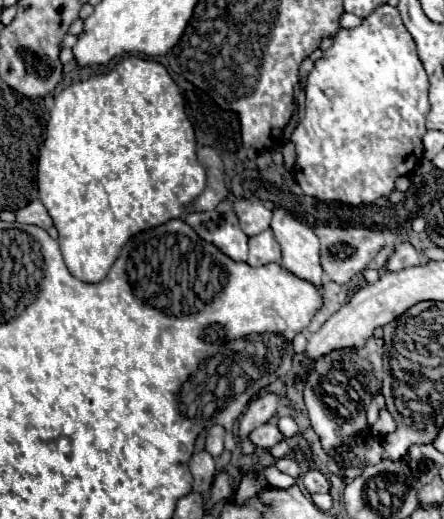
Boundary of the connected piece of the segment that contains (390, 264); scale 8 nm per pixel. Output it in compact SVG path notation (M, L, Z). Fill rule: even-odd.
M401 243L395 253L389 257L387 261L387 271L391 273L397 273L397 271L403 271L407 267L415 267L415 265L421 265L423 263L423 257L413 249L413 245L409 243Z

